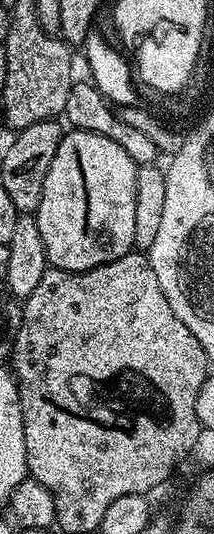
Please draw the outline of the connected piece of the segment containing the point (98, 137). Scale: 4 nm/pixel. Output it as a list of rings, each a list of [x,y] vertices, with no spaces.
[[[70,128],[62,136],[55,151],[55,159],[51,159],[51,167],[47,167],[35,214],[39,223],[39,235],[43,235],[43,247],[52,268],[82,273],[103,263],[111,263],[131,252],[135,239],[137,167],[131,155],[127,155],[127,151],[123,151],[123,147],[115,143],[115,139],[107,139],[102,133]]]

